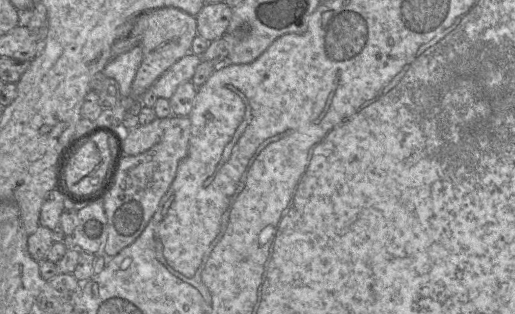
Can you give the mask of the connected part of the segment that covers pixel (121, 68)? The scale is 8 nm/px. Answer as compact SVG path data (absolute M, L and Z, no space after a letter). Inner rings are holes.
M136 46L131 50L110 59L102 71L106 77L117 81L120 94L123 98L130 96L131 85L141 61L142 49L140 46Z

